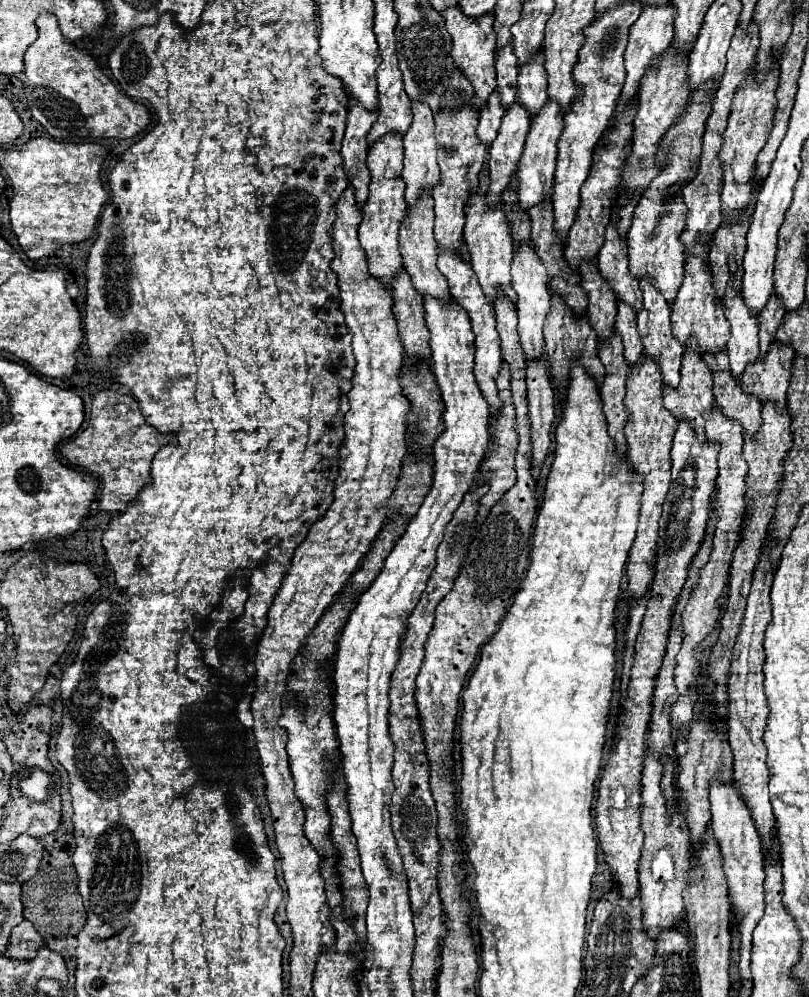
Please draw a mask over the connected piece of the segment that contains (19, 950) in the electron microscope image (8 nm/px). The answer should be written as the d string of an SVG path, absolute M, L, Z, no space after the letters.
M22 921L16 929L12 929L12 937L10 937L10 945L8 945L6 957L28 961L28 959L36 957L36 951L42 945L44 945L44 939L34 929L34 925L30 921Z

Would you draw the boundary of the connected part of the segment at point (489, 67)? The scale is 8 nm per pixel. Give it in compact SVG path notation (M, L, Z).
M450 7L448 11L442 11L442 17L446 19L446 29L452 35L454 47L452 47L452 57L456 65L466 73L470 83L474 85L476 97L474 105L480 109L492 89L496 87L496 33L492 27L492 15L484 15L484 19L466 19L466 15L460 11L460 7Z

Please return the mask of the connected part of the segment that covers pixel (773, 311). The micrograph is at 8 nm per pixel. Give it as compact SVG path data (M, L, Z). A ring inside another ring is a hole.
M776 295L768 299L768 307L760 313L760 357L768 353L768 347L776 335L776 329L780 327L780 321L784 317L784 307L776 303Z

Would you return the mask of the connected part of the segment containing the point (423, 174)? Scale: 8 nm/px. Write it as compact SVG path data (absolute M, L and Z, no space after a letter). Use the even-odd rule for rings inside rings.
M412 101L412 125L404 135L404 169L402 179L406 183L406 203L418 203L418 197L424 189L432 189L440 181L440 169L436 163L436 137L434 137L434 117L426 103Z

